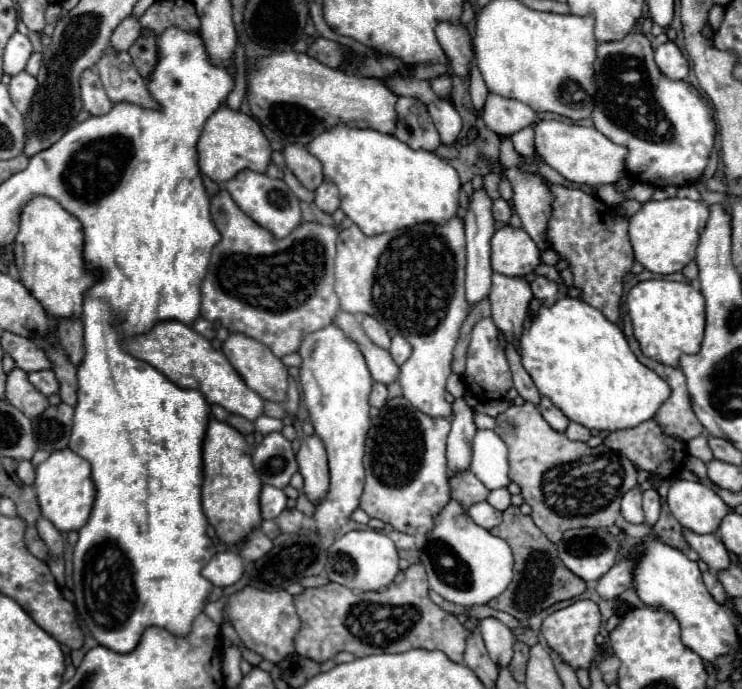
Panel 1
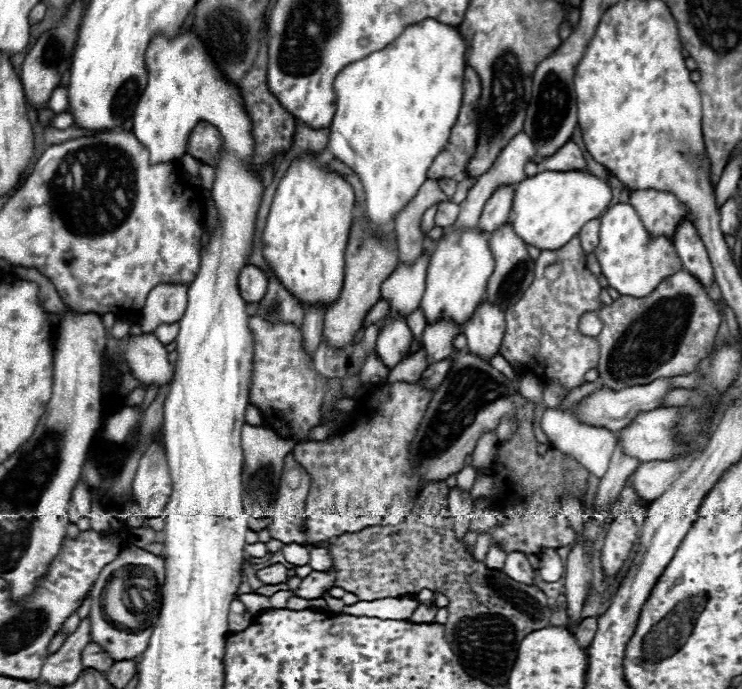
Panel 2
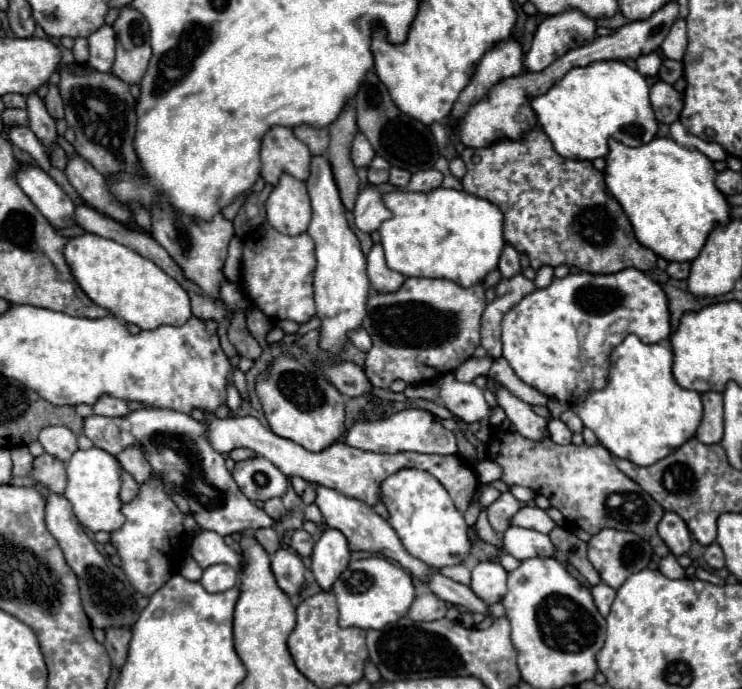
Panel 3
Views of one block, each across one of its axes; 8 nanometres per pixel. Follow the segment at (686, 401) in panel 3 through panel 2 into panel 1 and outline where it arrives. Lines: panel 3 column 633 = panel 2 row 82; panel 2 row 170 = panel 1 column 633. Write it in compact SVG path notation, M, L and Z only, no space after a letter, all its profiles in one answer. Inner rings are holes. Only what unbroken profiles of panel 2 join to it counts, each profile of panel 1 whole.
M562 296L552 306L540 306L532 316L528 328L518 340L520 362L532 376L538 392L548 396L572 422L584 424L590 430L624 430L634 428L654 418L660 404L670 396L668 384L650 368L640 364L632 354L622 330L608 322L604 314L580 298Z

